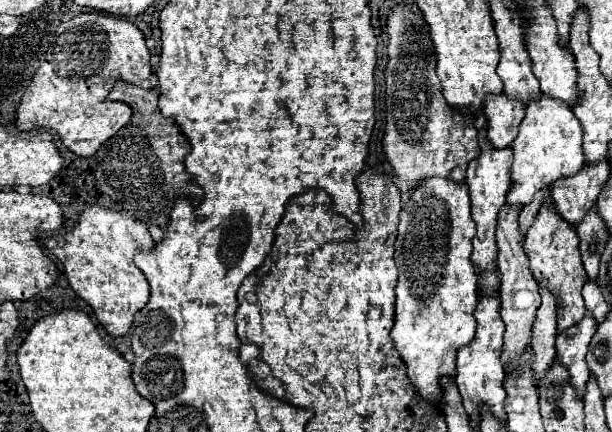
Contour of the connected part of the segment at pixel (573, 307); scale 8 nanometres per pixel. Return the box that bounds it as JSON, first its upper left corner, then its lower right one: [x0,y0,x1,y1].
[524,199,586,331]

